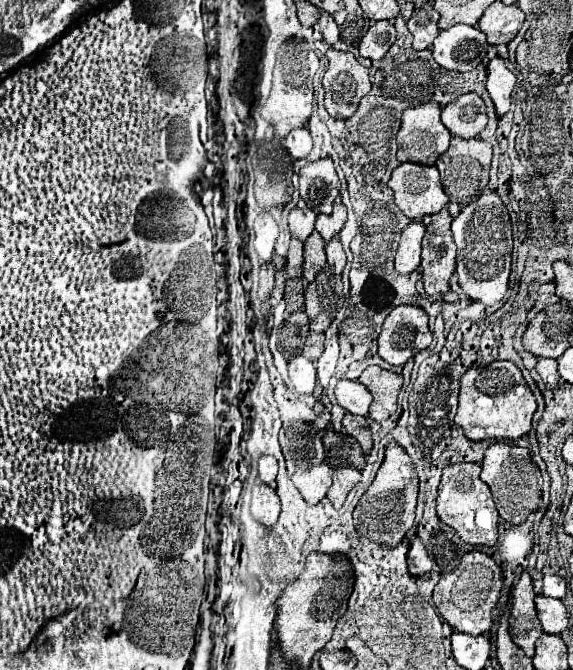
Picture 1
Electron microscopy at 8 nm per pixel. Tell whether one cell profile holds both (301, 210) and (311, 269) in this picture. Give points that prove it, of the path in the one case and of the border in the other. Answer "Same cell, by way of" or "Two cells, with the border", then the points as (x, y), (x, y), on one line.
Two cells, with the border (303, 241), (306, 241), (306, 238), (309, 238), (310, 234), (315, 229)

